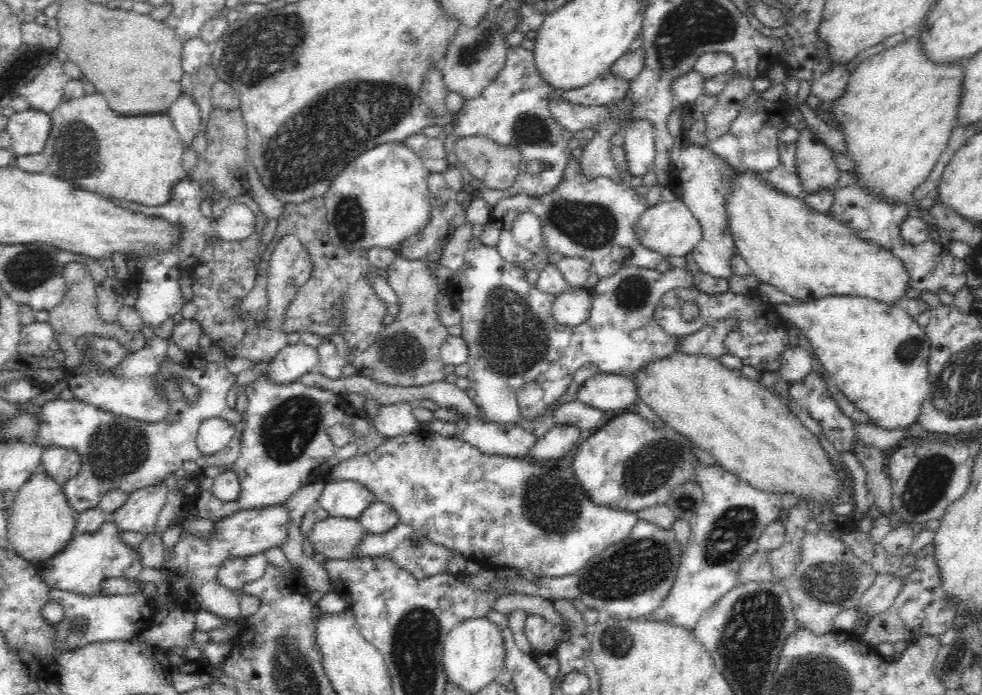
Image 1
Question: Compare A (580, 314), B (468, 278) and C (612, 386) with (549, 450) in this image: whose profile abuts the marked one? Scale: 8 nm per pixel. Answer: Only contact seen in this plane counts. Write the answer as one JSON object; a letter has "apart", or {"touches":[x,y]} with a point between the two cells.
{"A":"apart","B":{"touches":[546,431]},"C":"apart"}

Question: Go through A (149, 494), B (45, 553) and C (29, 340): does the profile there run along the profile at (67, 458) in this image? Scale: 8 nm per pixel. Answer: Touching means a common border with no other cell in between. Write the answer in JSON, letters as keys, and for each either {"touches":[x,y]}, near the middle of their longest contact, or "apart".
{"A":"apart","B":{"touches":[53,478]},"C":"apart"}

